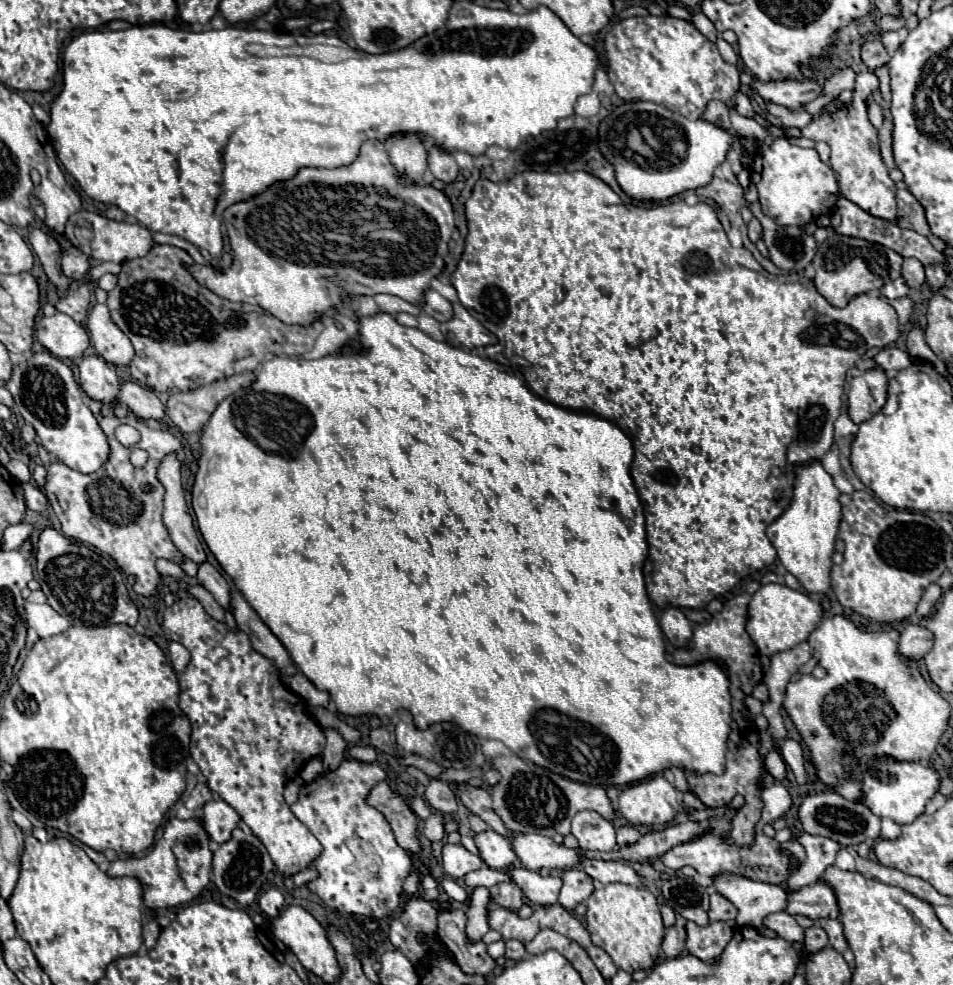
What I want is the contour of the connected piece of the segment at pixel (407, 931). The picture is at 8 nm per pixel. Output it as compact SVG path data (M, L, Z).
M409 900L405 904L403 914L393 920L391 930L389 930L389 940L413 964L419 964L427 954L427 946L417 940L417 934L419 932L435 934L437 916L439 916L439 910L431 902Z

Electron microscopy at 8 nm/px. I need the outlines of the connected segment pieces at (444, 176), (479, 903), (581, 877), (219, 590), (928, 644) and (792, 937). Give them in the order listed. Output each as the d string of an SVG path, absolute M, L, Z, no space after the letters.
M427 144L427 154L429 154L429 168L435 174L435 178L451 184L459 176L459 166L449 152L441 152L437 144Z
M473 888L467 906L467 936L471 940L481 940L489 930L489 906L491 896L487 888Z
M581 868L565 870L561 878L563 878L563 888L559 894L559 904L565 906L567 910L573 910L579 902L585 902L595 890L593 878L587 872L581 872Z
M207 562L199 564L197 582L199 582L201 586L205 586L225 610L229 610L229 584L227 584L227 580L217 572L217 568L213 568L213 566L207 564Z
M907 624L907 628L901 630L899 638L901 656L919 662L931 648L933 648L933 634L927 628L917 624Z
M775 912L765 916L763 924L771 930L775 930L783 940L787 942L803 942L803 928L795 922L795 918L791 914L783 912Z

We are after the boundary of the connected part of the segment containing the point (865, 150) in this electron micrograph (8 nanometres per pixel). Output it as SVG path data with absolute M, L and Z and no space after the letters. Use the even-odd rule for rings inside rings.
M854 85L853 100L845 106L841 106L835 112L821 112L809 126L801 130L805 138L811 138L815 142L823 140L831 146L831 158L829 164L839 176L839 188L841 194L869 212L871 216L895 222L897 214L897 202L895 202L895 182L889 178L889 170L881 160L879 152L879 138L877 128L867 118L867 96L863 92L857 92Z

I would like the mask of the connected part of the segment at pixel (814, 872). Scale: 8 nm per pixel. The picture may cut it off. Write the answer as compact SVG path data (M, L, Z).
M801 834L799 842L805 846L807 850L807 858L801 864L801 868L797 870L797 874L791 874L791 878L787 880L785 890L799 890L801 886L813 884L817 882L825 868L829 868L835 862L835 854L841 850L841 844L837 844L835 840L829 840L825 836L811 836L811 834Z

